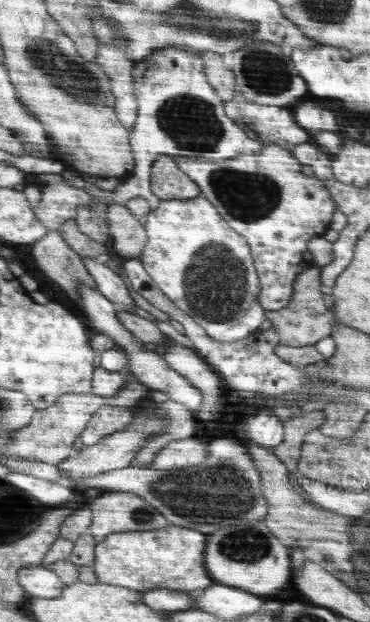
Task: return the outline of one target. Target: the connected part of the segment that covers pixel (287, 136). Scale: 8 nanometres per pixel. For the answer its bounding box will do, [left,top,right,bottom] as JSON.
[224,93,310,149]

